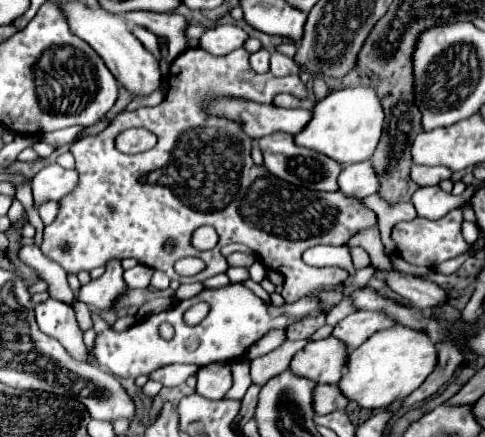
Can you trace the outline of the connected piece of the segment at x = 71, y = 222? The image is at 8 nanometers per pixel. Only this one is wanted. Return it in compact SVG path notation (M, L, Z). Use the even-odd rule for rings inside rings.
M197 47L197 49L187 49L183 51L173 63L171 63L171 71L169 71L169 91L165 95L165 99L157 105L157 107L141 107L137 111L121 111L115 121L103 131L99 133L97 137L85 137L85 139L79 139L75 141L69 151L72 153L75 159L75 169L79 171L79 185L67 195L61 199L61 211L57 215L57 219L45 227L43 231L43 243L41 243L41 251L51 257L53 261L61 263L65 267L65 271L71 271L71 273L79 273L81 269L95 269L95 267L103 267L109 259L113 257L119 257L119 259L125 259L125 257L135 257L139 263L147 265L147 267L153 267L153 269L161 269L165 271L171 279L179 281L179 283L195 283L195 281L205 281L217 273L221 273L221 247L223 245L229 245L233 241L237 243L243 243L245 247L249 247L257 259L267 267L267 269L273 269L273 271L279 271L284 276L284 283L281 295L291 295L291 297L285 297L285 303L295 303L295 299L303 299L307 295L313 295L315 299L323 299L323 303L339 303L341 301L341 293L325 293L325 287L337 287L341 285L349 273L341 267L327 267L327 269L315 269L315 267L309 267L301 261L301 253L313 245L347 245L347 241L361 229L365 229L365 225L373 225L375 223L375 215L371 209L367 209L363 205L361 199L355 199L355 197L347 197L343 195L341 191L337 193L323 193L323 191L311 191L311 189L305 189L305 187L297 187L297 185L291 185L287 181L281 181L279 177L271 175L263 165L255 165L253 159L251 159L251 145L253 145L253 139L249 135L245 135L241 123L237 121L231 121L231 119L225 119L225 117L219 117L219 115L213 115L209 109L205 109L205 95L207 93L213 93L215 97L229 97L229 99L247 99L247 101L255 101L255 103L273 103L275 95L279 93L289 93L289 95L295 95L299 99L305 99L307 97L307 85L303 85L303 81L299 79L299 75L289 75L289 77L275 77L271 73L263 73L263 75L257 75L255 71L251 71L251 65L249 65L249 53L245 49L235 49L223 57L215 57L211 53L207 53L205 49ZM129 127L145 127L153 132L159 141L151 151L145 151L145 153L137 153L137 155L123 155L115 149L115 137L123 131L123 129L129 129ZM201 225L211 225L217 233L219 233L219 243L215 249L211 251L197 251L195 247L191 247L191 233L201 227ZM167 243L173 243L173 249L167 253L165 251L165 245ZM181 257L201 257L205 263L207 263L207 269L195 277L179 277L173 269L175 261L181 259Z

